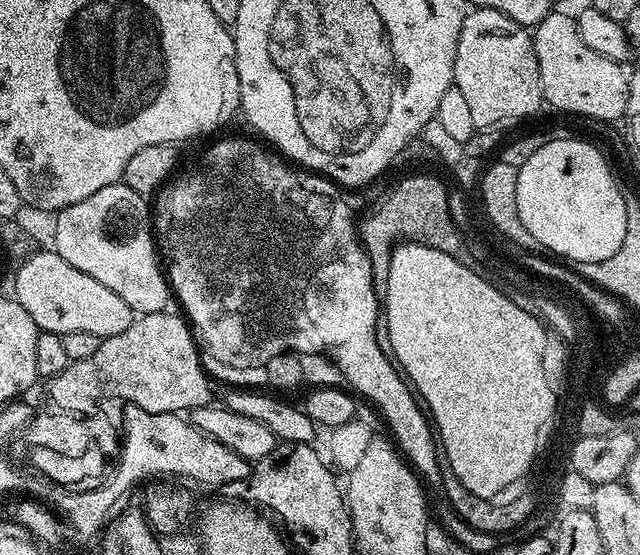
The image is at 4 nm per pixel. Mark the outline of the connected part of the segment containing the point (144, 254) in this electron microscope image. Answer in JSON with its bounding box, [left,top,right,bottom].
[54,184,169,316]

